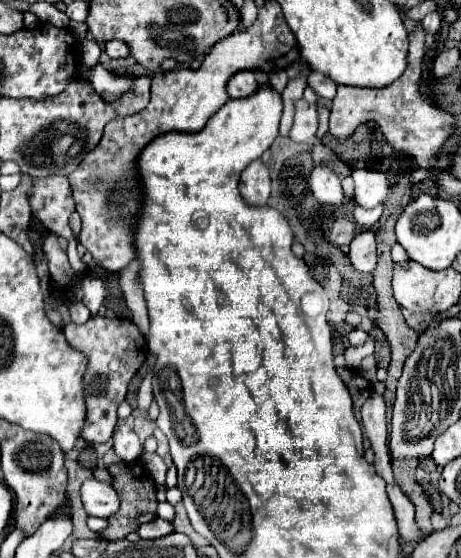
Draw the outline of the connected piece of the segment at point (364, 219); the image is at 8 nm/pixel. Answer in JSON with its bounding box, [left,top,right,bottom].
[353,205,383,227]

